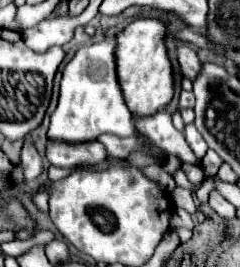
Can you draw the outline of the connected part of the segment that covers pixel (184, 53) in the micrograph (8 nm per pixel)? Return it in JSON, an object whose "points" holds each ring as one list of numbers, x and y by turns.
{"points":[[187,45,179,47,179,65,187,79,191,79,191,81,197,79,197,71,201,71,201,61,191,47,187,47]]}

